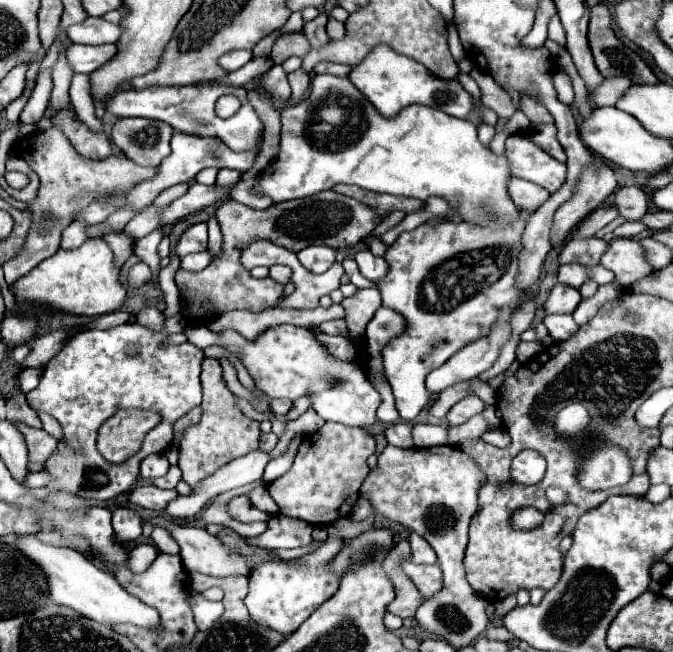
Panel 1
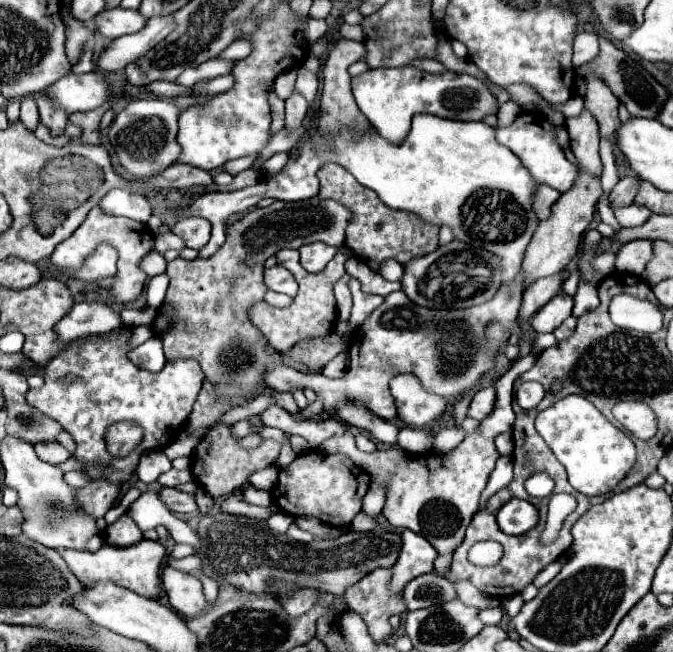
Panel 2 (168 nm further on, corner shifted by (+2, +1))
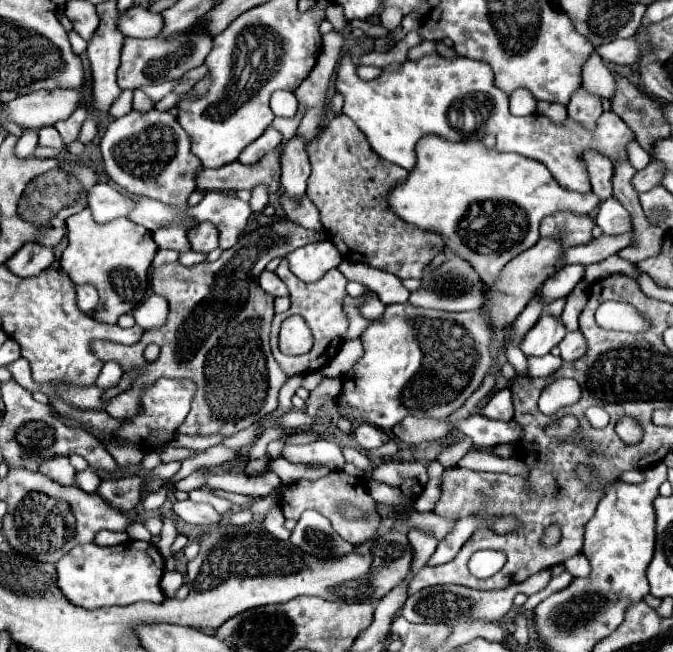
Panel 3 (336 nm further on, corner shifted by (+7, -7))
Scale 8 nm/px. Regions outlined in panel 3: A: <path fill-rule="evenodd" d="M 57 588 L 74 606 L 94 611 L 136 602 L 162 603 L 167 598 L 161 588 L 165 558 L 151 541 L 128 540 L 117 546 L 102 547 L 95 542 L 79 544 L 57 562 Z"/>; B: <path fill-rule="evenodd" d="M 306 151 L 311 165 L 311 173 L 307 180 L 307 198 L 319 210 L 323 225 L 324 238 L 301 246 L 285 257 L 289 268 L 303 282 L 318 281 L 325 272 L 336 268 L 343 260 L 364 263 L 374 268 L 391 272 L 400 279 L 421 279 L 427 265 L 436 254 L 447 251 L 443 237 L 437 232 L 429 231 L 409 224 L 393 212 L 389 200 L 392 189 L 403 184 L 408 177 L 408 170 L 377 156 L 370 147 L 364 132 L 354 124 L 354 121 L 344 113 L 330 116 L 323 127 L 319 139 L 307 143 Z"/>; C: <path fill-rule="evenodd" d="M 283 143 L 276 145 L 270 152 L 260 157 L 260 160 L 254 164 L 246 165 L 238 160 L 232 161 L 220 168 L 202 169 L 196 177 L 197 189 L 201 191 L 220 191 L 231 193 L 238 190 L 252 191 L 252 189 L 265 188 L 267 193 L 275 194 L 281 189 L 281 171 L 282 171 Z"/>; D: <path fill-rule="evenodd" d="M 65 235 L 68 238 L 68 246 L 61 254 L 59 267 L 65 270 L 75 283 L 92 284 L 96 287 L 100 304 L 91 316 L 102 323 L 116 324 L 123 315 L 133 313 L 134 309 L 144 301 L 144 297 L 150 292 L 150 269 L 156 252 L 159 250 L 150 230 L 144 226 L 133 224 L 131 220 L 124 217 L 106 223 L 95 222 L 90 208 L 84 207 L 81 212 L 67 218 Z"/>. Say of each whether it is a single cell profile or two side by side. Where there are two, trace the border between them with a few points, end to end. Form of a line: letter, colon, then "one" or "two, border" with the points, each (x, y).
A: one
B: two, border (324, 237), (335, 246), (344, 259)
C: one
D: one

